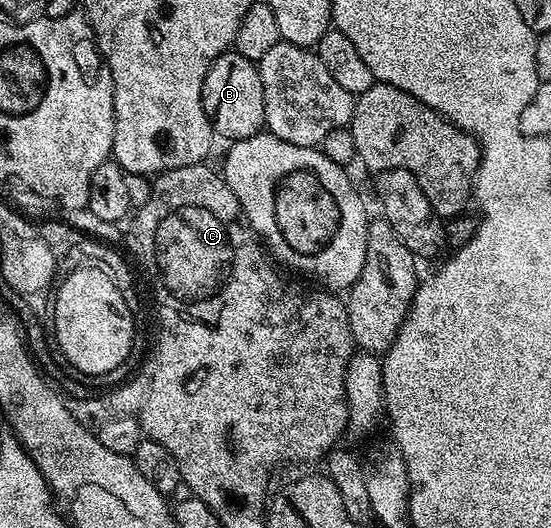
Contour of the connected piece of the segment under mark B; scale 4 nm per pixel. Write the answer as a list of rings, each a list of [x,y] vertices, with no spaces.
[[[235,51],[221,54],[203,79],[203,111],[213,123],[214,134],[232,143],[253,137],[266,128],[264,89],[258,66]]]

